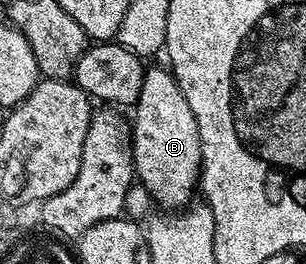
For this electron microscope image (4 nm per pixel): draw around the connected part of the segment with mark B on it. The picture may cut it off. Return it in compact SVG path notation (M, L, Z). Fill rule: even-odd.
M149 67L144 74L142 94L138 94L134 105L136 121L130 124L132 134L132 163L137 181L144 183L144 188L161 204L164 210L180 210L189 203L188 199L198 188L200 179L200 139L198 138L198 122L194 118L194 110L190 110L190 102L186 102L186 94L178 86L176 77L167 67Z

